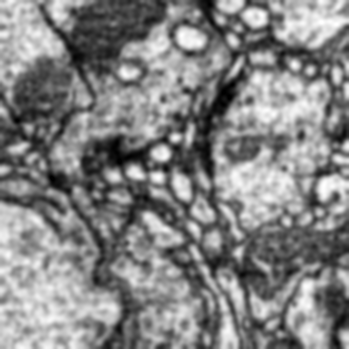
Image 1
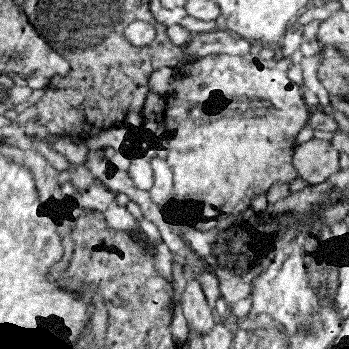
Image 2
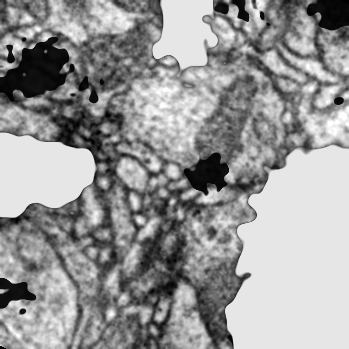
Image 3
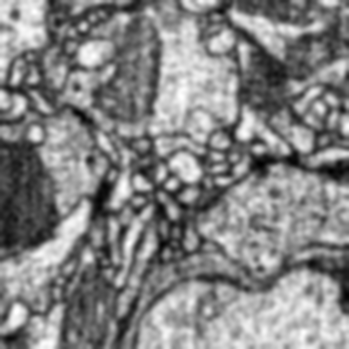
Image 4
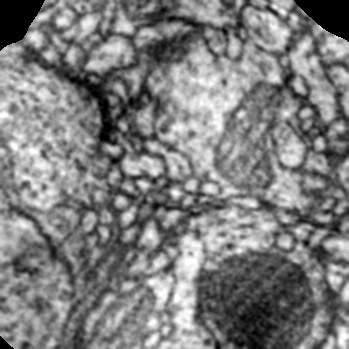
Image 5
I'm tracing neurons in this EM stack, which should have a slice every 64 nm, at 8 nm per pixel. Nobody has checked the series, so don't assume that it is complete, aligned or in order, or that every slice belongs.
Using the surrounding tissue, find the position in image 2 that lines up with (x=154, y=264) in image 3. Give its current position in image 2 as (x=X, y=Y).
(x=77, y=109)

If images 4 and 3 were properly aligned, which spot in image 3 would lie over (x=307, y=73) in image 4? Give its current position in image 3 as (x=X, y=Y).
(x=78, y=32)

